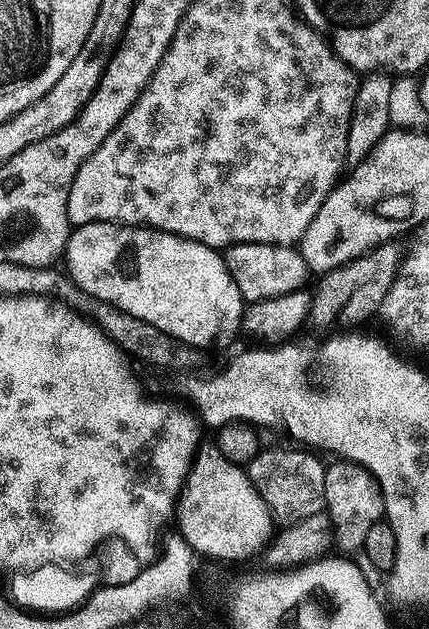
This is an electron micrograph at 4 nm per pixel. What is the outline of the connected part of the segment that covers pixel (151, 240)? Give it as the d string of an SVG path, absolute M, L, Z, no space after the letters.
M92 221L78 225L70 232L63 265L69 268L67 276L74 286L93 297L94 302L102 301L127 315L135 315L135 319L143 319L143 323L151 323L151 327L159 327L159 331L171 335L174 342L208 351L212 345L231 344L241 333L241 316L245 314L247 302L239 287L235 287L235 279L231 279L231 271L227 271L224 256L198 241L142 224Z

